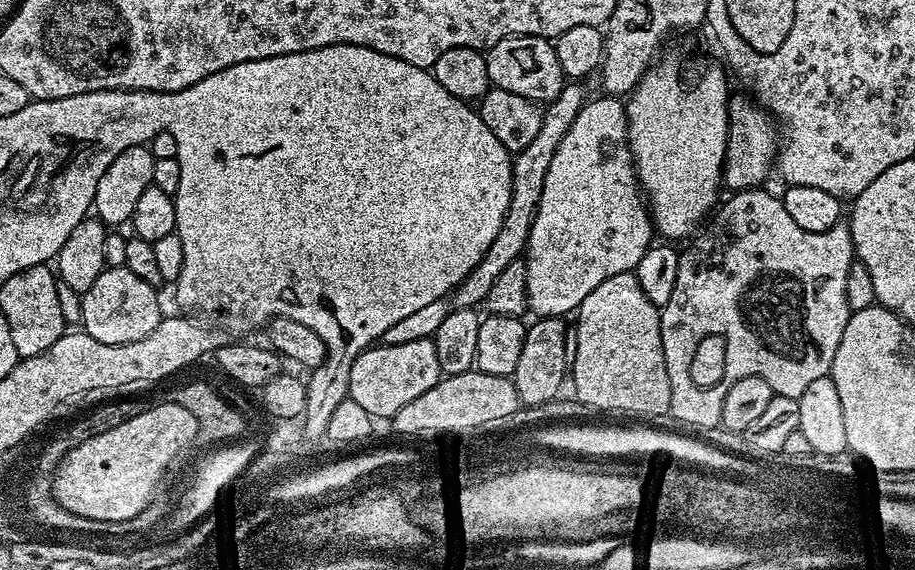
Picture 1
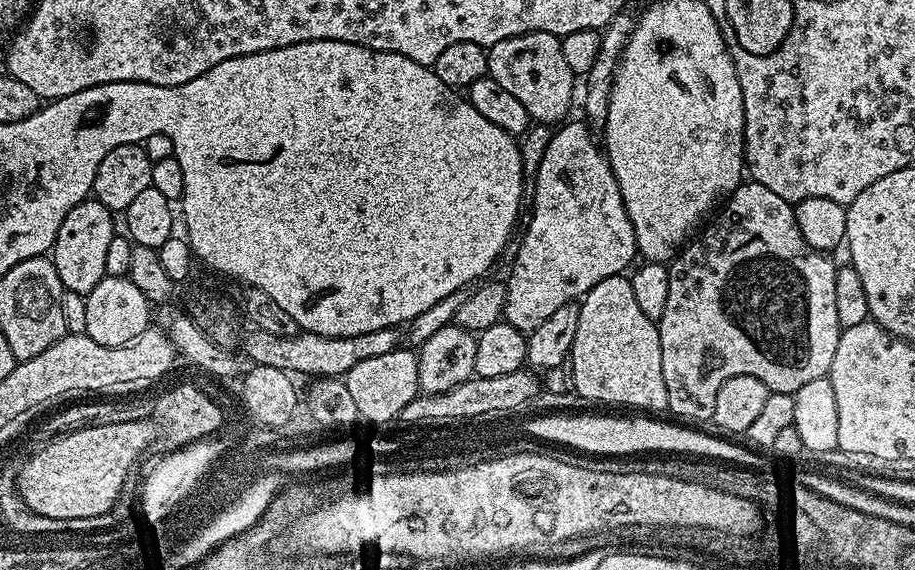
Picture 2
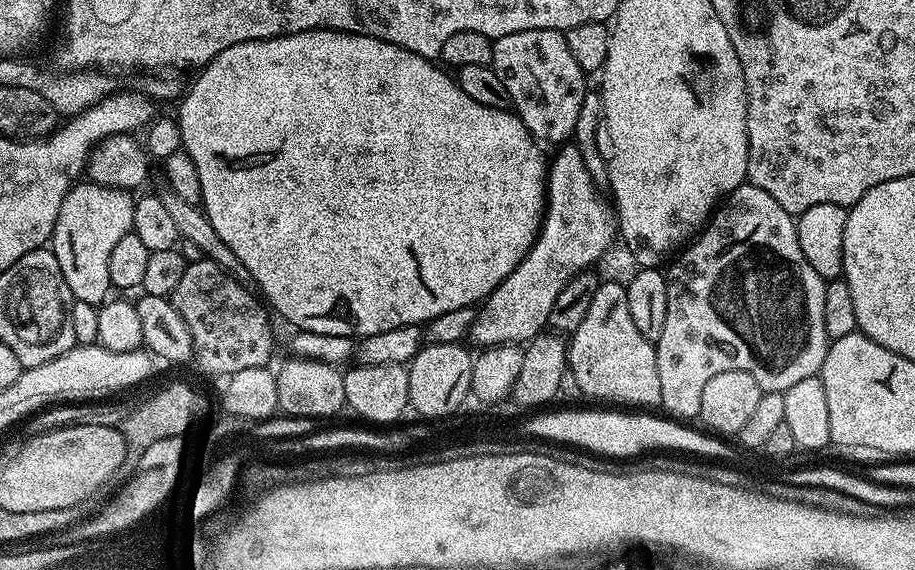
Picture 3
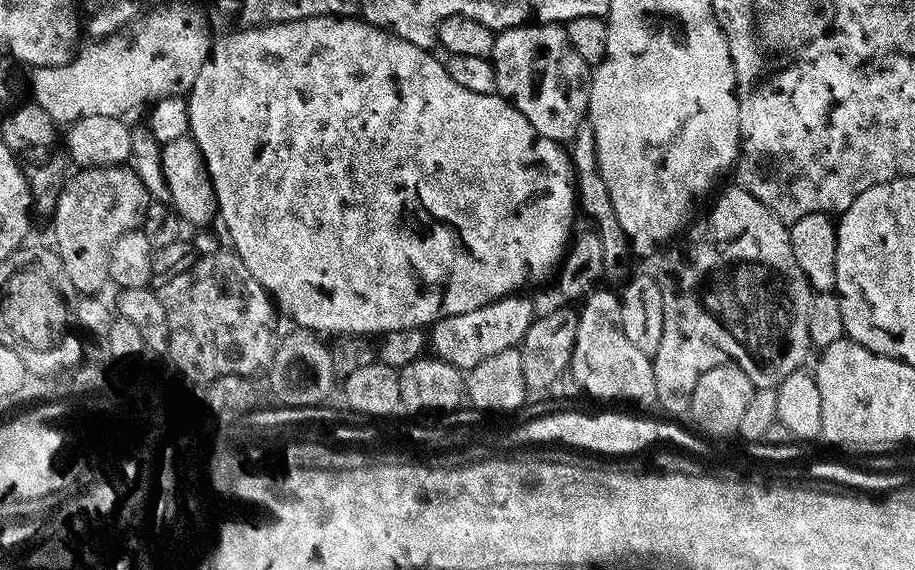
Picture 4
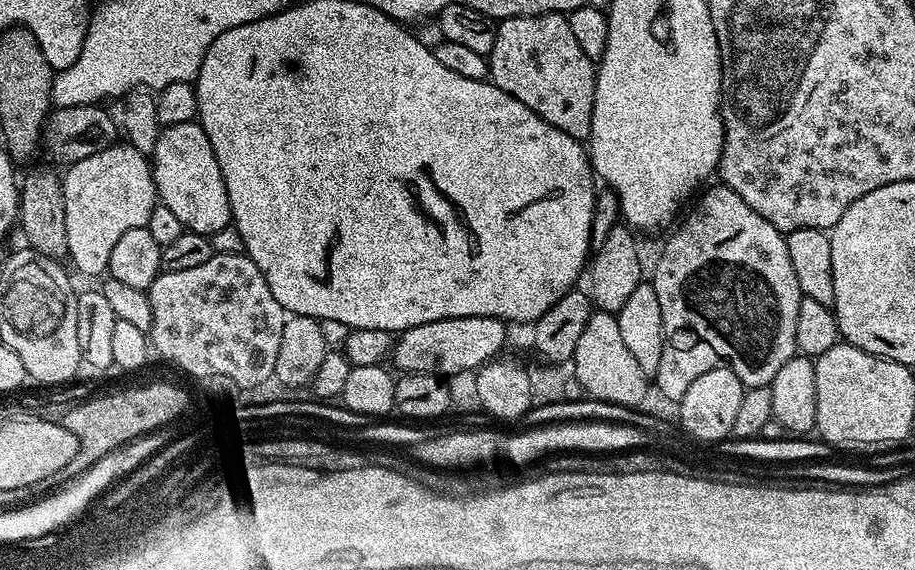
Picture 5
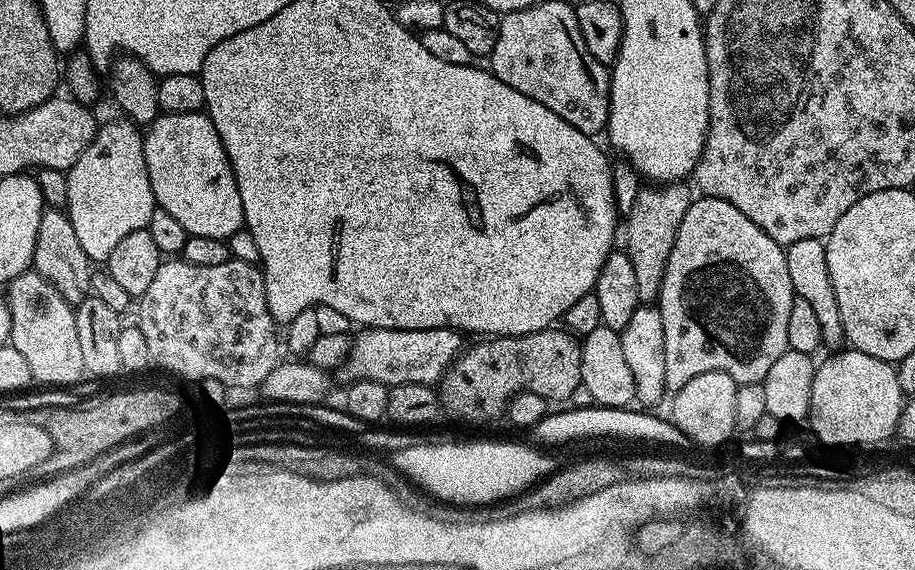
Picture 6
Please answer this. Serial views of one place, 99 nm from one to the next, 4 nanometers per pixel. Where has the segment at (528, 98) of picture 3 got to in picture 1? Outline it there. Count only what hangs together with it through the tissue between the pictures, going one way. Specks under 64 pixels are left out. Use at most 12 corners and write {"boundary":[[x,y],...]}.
{"boundary":[[507,36],[487,49],[495,87],[537,102],[566,77],[555,43]]}

